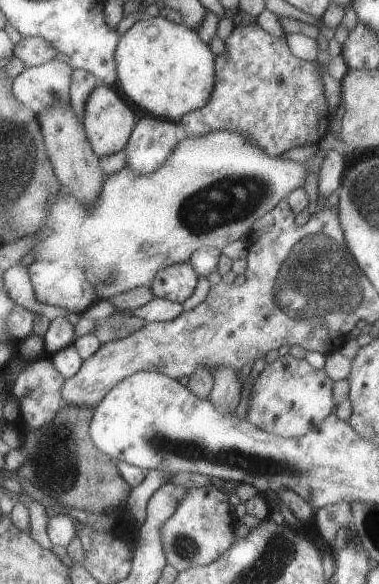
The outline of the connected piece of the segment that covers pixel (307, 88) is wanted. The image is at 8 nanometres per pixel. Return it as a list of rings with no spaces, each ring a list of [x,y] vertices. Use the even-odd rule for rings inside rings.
[[[256,23],[234,25],[223,38],[224,51],[215,54],[215,83],[203,107],[181,116],[185,136],[195,137],[214,129],[241,134],[270,157],[296,146],[317,144],[329,125],[318,63],[294,56],[282,37],[275,37]]]

